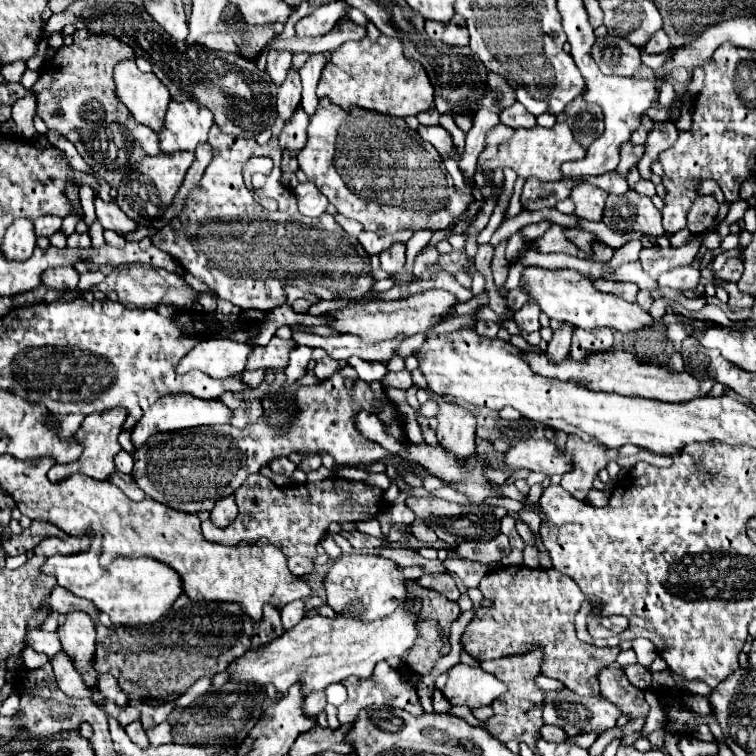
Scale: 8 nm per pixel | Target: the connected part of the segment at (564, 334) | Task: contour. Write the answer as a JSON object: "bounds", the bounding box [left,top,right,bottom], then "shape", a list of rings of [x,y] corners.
{"bounds":[547,324,573,362],"shape":[[[563,324],[561,328],[557,328],[553,332],[553,338],[549,340],[549,348],[547,348],[547,356],[549,356],[551,362],[565,360],[565,356],[569,354],[571,334],[573,334],[573,326],[571,324]]]}

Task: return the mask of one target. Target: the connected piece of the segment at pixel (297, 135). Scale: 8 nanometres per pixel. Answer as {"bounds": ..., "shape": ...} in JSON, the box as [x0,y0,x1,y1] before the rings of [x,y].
{"bounds":[279,104,309,172],"shape":[[[299,104],[279,134],[279,146],[283,150],[283,160],[281,160],[283,172],[297,172],[297,168],[299,168],[297,152],[305,146],[307,122],[309,122],[309,116],[305,114],[305,110]]]}

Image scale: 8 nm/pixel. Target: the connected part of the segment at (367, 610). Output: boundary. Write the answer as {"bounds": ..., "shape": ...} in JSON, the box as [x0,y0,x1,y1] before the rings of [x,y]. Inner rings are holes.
{"bounds":[325,554,407,620],"shape":[[[365,554],[339,556],[325,578],[327,604],[337,614],[347,612],[349,616],[361,616],[361,620],[375,620],[381,616],[389,616],[389,612],[393,612],[393,608],[407,598],[405,582],[407,580],[403,572],[387,558]]]}

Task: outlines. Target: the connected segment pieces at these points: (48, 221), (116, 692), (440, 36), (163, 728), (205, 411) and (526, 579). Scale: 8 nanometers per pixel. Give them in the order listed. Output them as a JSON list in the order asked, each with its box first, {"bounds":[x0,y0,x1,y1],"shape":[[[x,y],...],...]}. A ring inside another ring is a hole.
[{"bounds":[35,216,61,236],"shape":[[[41,216],[35,220],[35,234],[37,236],[51,236],[61,228],[61,218],[57,216]]]},{"bounds":[97,674,129,706],"shape":[[[99,674],[97,690],[105,692],[105,696],[109,700],[113,700],[115,704],[119,704],[119,706],[127,706],[129,704],[127,694],[121,690],[121,686],[119,686],[119,682],[117,682],[117,678],[113,674]]]},{"bounds":[427,14,469,46],"shape":[[[455,14],[449,24],[441,24],[435,20],[427,20],[427,34],[431,40],[445,40],[447,44],[459,44],[467,46],[469,44],[469,32],[463,16]]]},{"bounds":[147,722,171,746],"shape":[[[161,722],[159,726],[149,728],[147,736],[149,736],[149,742],[151,742],[153,746],[159,746],[159,744],[171,742],[171,724],[169,724],[169,722]]]},{"bounds":[133,394,231,448],"shape":[[[169,394],[157,400],[135,424],[133,444],[135,448],[139,448],[139,444],[145,444],[145,440],[157,432],[173,432],[193,426],[207,426],[207,424],[229,424],[229,420],[231,420],[231,410],[221,400],[201,400],[193,394]]]},{"bounds":[461,566,619,696],"shape":[[[527,566],[497,568],[483,577],[479,590],[493,600],[493,608],[479,608],[461,636],[465,650],[475,660],[495,660],[541,646],[545,650],[545,676],[563,682],[581,696],[601,696],[597,676],[615,662],[619,648],[597,648],[575,636],[575,614],[585,596],[569,576],[563,576],[557,570]]]}]

